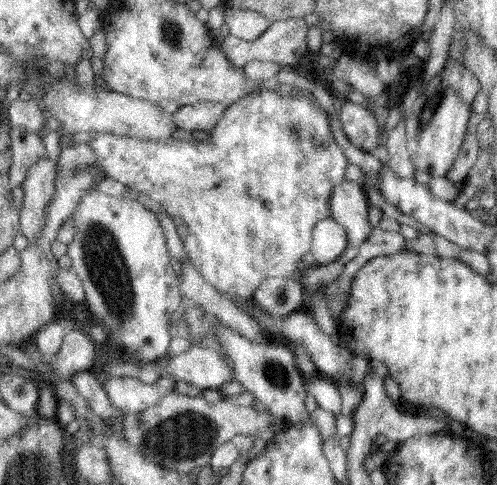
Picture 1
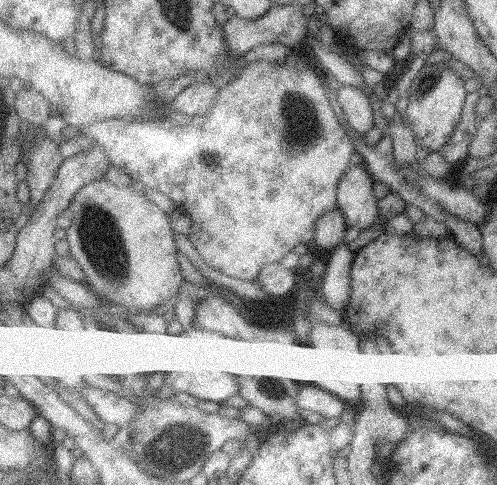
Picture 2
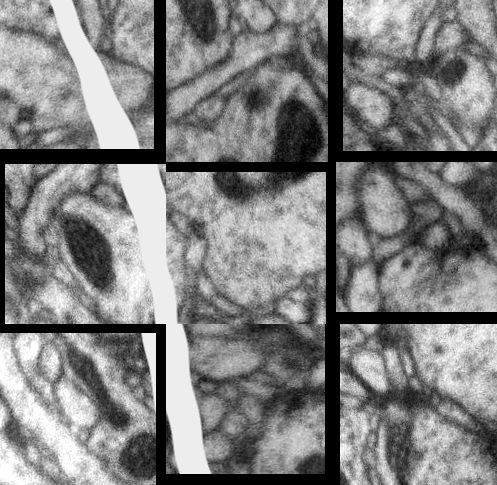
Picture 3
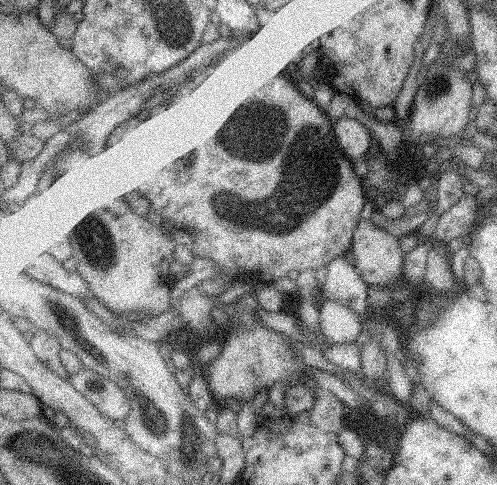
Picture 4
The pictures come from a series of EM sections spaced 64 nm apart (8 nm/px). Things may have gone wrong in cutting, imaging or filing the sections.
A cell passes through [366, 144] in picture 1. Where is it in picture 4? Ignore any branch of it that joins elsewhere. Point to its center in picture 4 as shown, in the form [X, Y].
[355, 140]

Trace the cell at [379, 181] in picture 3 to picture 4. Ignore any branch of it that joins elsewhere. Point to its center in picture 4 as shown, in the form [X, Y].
[381, 260]

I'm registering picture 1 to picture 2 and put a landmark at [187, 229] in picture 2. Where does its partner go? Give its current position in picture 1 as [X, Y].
[185, 240]

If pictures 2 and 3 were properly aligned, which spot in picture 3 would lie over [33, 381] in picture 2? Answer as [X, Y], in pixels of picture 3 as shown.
[17, 376]

